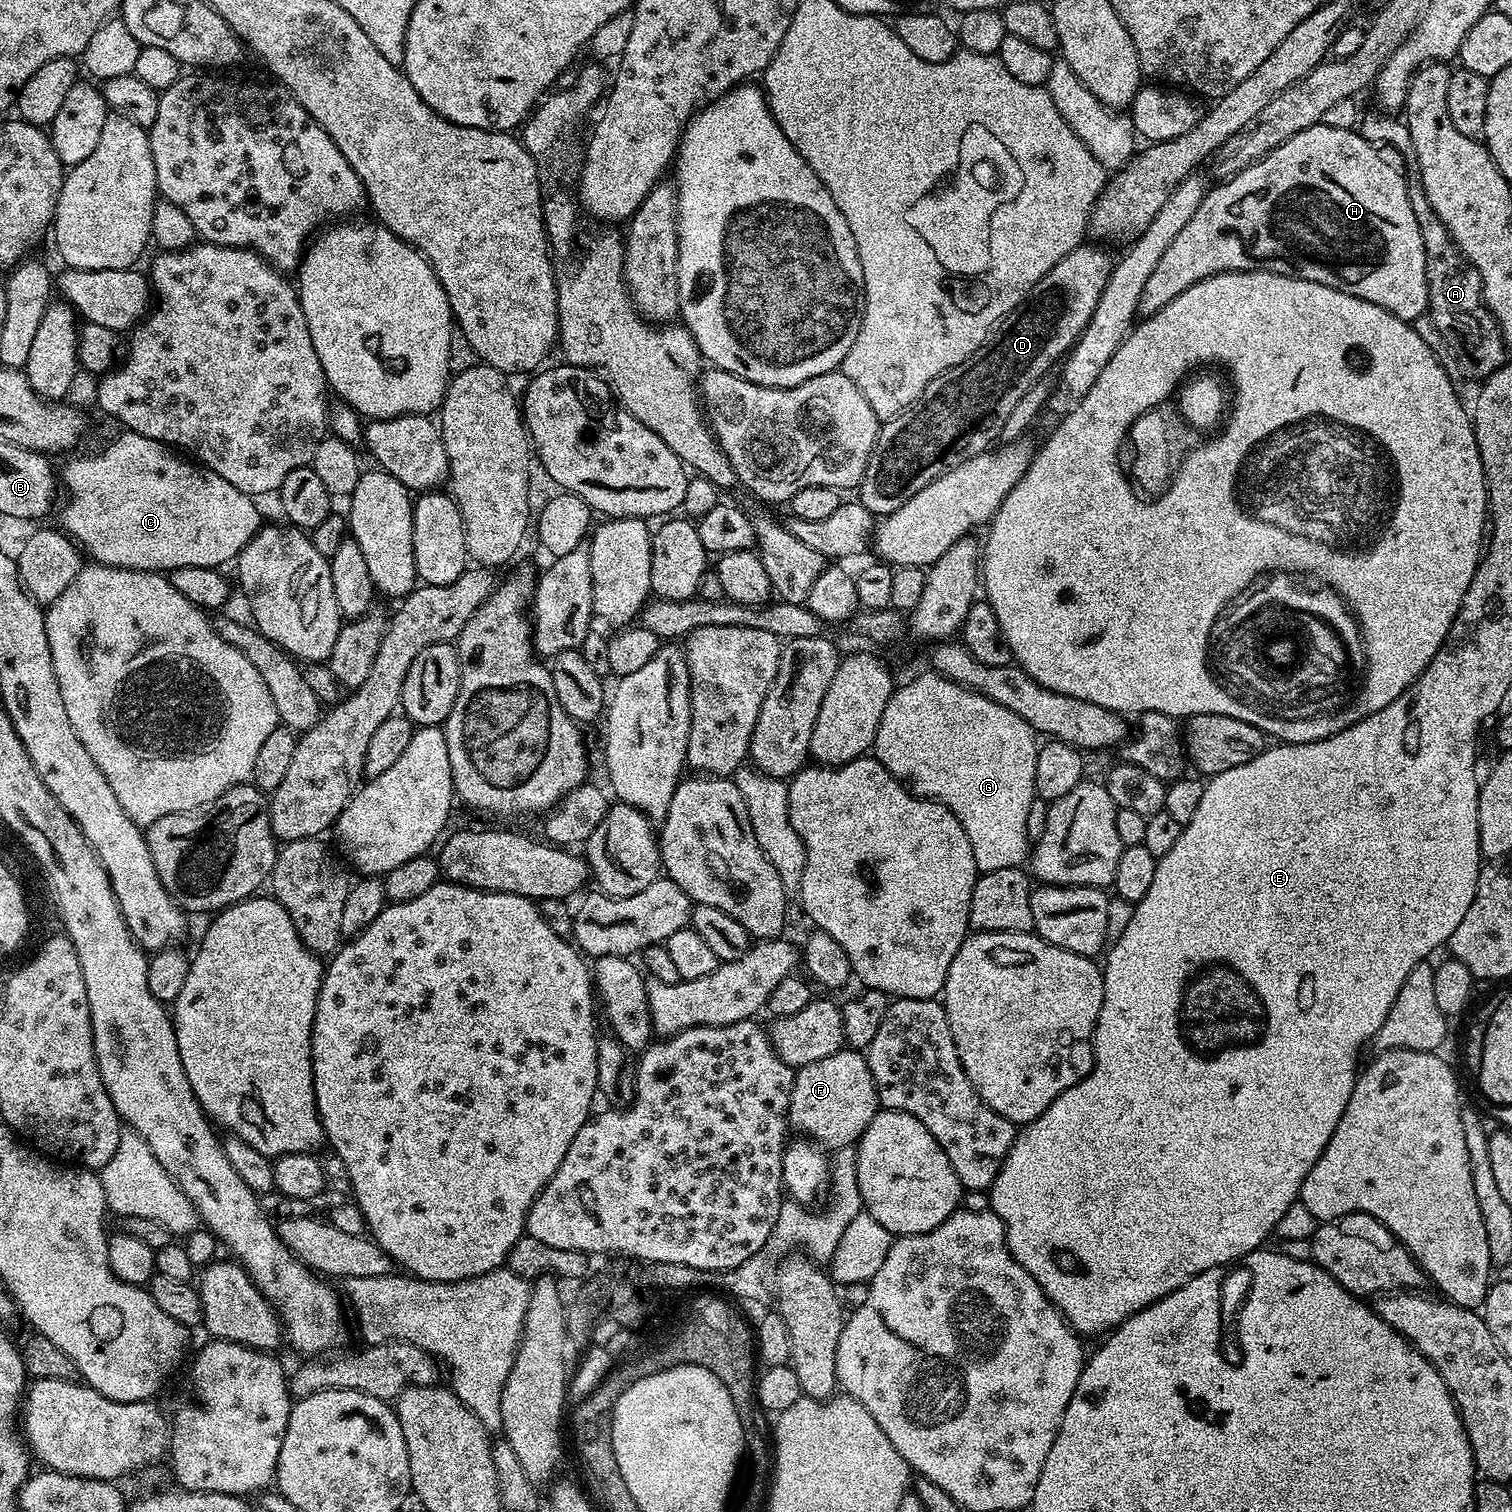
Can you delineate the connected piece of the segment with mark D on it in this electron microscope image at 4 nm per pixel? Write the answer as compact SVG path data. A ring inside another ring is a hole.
M1085 242L1079 248L1075 248L1070 254L1066 254L1066 258L1062 258L1062 262L1058 262L1058 266L1054 266L1044 277L1036 283L1036 287L1029 292L1028 297L1022 301L1018 307L1005 316L994 329L994 335L985 340L982 347L974 350L974 354L970 354L970 358L966 358L966 362L958 362L958 366L954 366L950 370L946 370L942 374L938 374L938 378L934 378L934 382L930 382L930 386L926 386L926 390L922 390L922 394L916 399L912 405L904 412L900 412L890 420L885 420L880 425L880 432L876 436L876 445L872 447L872 453L868 459L868 465L864 471L864 477L861 478L858 485L859 503L863 504L867 512L871 512L873 517L883 518L890 515L894 510L898 510L898 506L902 506L906 502L910 502L910 498L914 498L914 494L918 494L918 490L922 490L922 486L926 486L930 482L934 482L934 478L938 478L942 473L948 472L954 466L958 466L962 462L966 462L966 458L974 458L978 454L989 451L1000 440L1000 431L1006 422L1006 417L1014 411L1014 405L1022 402L1022 394L1026 394L1026 390L1030 390L1030 386L1034 386L1034 382L1038 382L1043 376L1049 375L1057 367L1058 361L1066 356L1076 345L1076 339L1086 330L1086 326L1090 322L1090 318L1094 314L1094 306L1098 306L1098 298L1102 294L1102 290L1108 281L1108 275L1112 273L1114 256L1108 252L1103 252L1095 243Z

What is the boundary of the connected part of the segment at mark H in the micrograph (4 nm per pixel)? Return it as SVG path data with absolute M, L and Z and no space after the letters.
M1319 122L1310 125L1306 130L1294 134L1282 146L1278 146L1270 154L1263 156L1257 164L1251 164L1246 170L1242 170L1237 176L1217 183L1216 188L1209 187L1204 194L1202 206L1194 210L1194 218L1186 222L1182 234L1170 242L1166 254L1158 266L1154 266L1154 274L1146 281L1146 288L1142 290L1140 307L1138 309L1141 317L1153 316L1158 310L1162 310L1178 294L1182 294L1190 286L1202 282L1211 276L1217 276L1223 272L1273 272L1279 276L1293 276L1299 280L1318 282L1322 286L1330 286L1339 292L1350 294L1354 298L1362 298L1374 306L1382 306L1391 316L1397 316L1400 320L1416 322L1419 316L1423 317L1428 311L1428 287L1426 286L1426 250L1422 246L1422 230L1418 230L1418 218L1414 218L1414 210L1410 210L1410 198L1408 197L1409 181L1400 177L1400 172L1392 164L1387 164L1379 156L1377 149L1369 144L1359 131L1348 128L1335 128L1327 122Z

